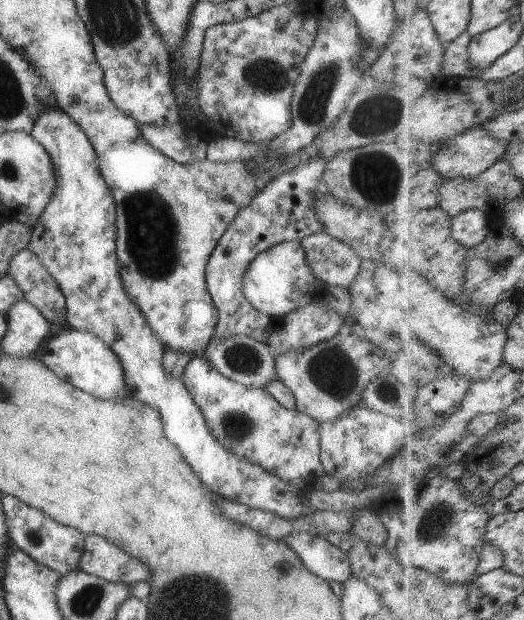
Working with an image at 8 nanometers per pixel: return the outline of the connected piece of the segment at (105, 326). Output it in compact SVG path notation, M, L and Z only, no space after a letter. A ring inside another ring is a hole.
M56 106L44 109L41 115L37 116L29 135L44 147L50 157L55 174L55 189L36 224L30 228L31 235L26 249L38 257L64 295L65 326L97 336L119 358L129 396L156 408L163 422L163 435L166 440L181 452L203 486L216 497L243 504L248 508L267 510L290 520L300 515L313 513L314 511L301 503L298 491L292 489L286 481L266 472L257 464L238 458L233 452L218 444L205 426L203 414L198 405L194 404L181 379L168 377L163 370L162 359L166 350L147 325L138 307L128 298L117 271L114 201L99 173L95 150L84 131L74 122L74 119Z

